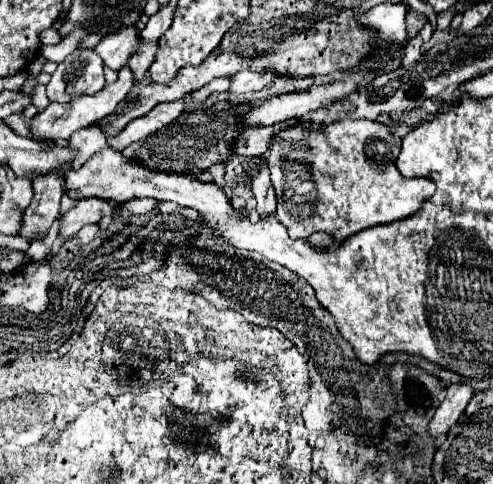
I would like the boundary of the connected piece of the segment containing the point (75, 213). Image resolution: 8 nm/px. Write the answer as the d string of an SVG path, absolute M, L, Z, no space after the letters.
M82 199L60 219L60 239L72 239L86 223L98 223L106 215L114 215L116 205L104 199Z

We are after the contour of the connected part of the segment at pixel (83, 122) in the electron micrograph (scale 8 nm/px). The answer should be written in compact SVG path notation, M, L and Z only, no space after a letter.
M122 67L122 71L118 73L118 81L112 83L112 85L104 85L96 95L86 95L82 99L74 99L70 103L50 103L46 109L42 109L30 123L30 133L36 137L36 139L42 139L42 141L58 141L58 139L70 139L72 133L92 125L94 121L100 121L108 115L112 115L118 105L128 97L128 93L132 91L132 85L134 85L134 79L132 79L132 73L128 67Z

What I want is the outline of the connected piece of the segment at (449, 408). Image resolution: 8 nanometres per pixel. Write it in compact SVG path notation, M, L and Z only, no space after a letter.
M462 383L450 385L446 389L446 397L444 397L442 405L436 409L436 415L428 425L430 433L434 437L444 435L458 421L458 417L464 413L472 395L474 395L474 389L470 385L462 385Z

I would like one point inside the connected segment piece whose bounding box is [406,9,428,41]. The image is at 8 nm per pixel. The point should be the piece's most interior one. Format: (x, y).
(417, 21)

